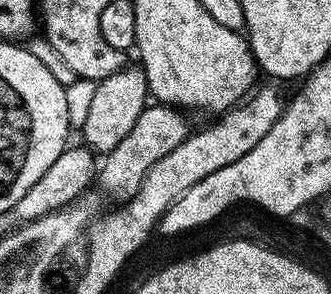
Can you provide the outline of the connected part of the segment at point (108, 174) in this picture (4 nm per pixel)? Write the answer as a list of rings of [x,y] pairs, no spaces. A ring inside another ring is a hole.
[[[148,104],[141,116],[137,116],[133,129],[125,135],[125,140],[121,140],[121,144],[117,144],[117,148],[113,148],[102,159],[97,170],[97,186],[99,182],[100,192],[107,198],[113,198],[113,202],[117,204],[131,199],[141,188],[149,168],[153,168],[153,164],[157,164],[161,156],[173,152],[173,148],[177,148],[177,144],[187,138],[187,118],[188,115],[176,107]]]

